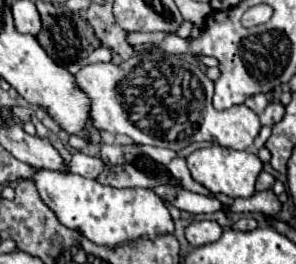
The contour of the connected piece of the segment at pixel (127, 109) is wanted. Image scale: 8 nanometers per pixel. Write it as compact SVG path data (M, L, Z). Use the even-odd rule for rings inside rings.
M143 54L121 64L93 62L75 74L75 86L83 90L91 102L91 128L129 136L137 144L171 148L177 152L193 142L217 142L225 148L247 150L261 130L259 116L245 104L223 112L215 110L211 104L213 82L195 62L185 62L175 56Z

